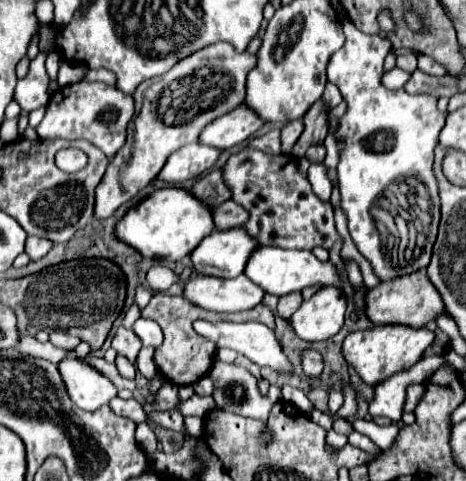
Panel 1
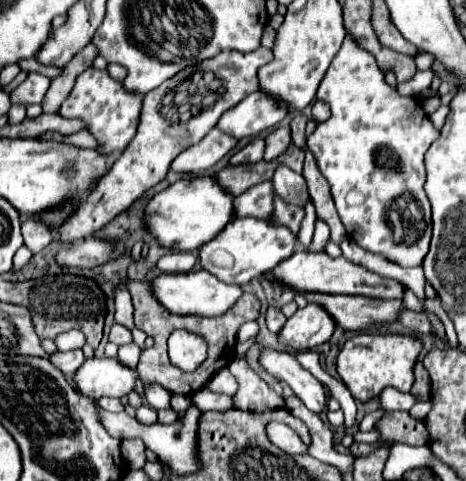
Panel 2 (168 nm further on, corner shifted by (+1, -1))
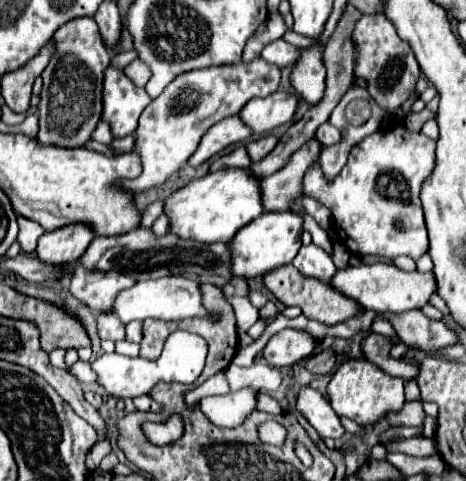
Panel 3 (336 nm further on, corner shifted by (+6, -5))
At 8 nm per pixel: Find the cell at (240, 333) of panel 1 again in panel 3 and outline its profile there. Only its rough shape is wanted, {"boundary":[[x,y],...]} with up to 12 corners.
{"boundary":[[313,387],[297,393],[297,411],[323,437],[345,429],[329,401]]}

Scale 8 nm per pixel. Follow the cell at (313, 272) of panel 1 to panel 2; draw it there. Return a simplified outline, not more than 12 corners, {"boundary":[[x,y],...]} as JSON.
{"boundary":[[306,249],[266,273],[292,291],[402,299],[406,285]]}

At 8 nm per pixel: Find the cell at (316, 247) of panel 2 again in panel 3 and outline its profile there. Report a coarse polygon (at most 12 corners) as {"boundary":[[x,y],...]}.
{"boundary":[[303,245],[293,265],[307,277],[329,283],[335,265],[325,249]]}

